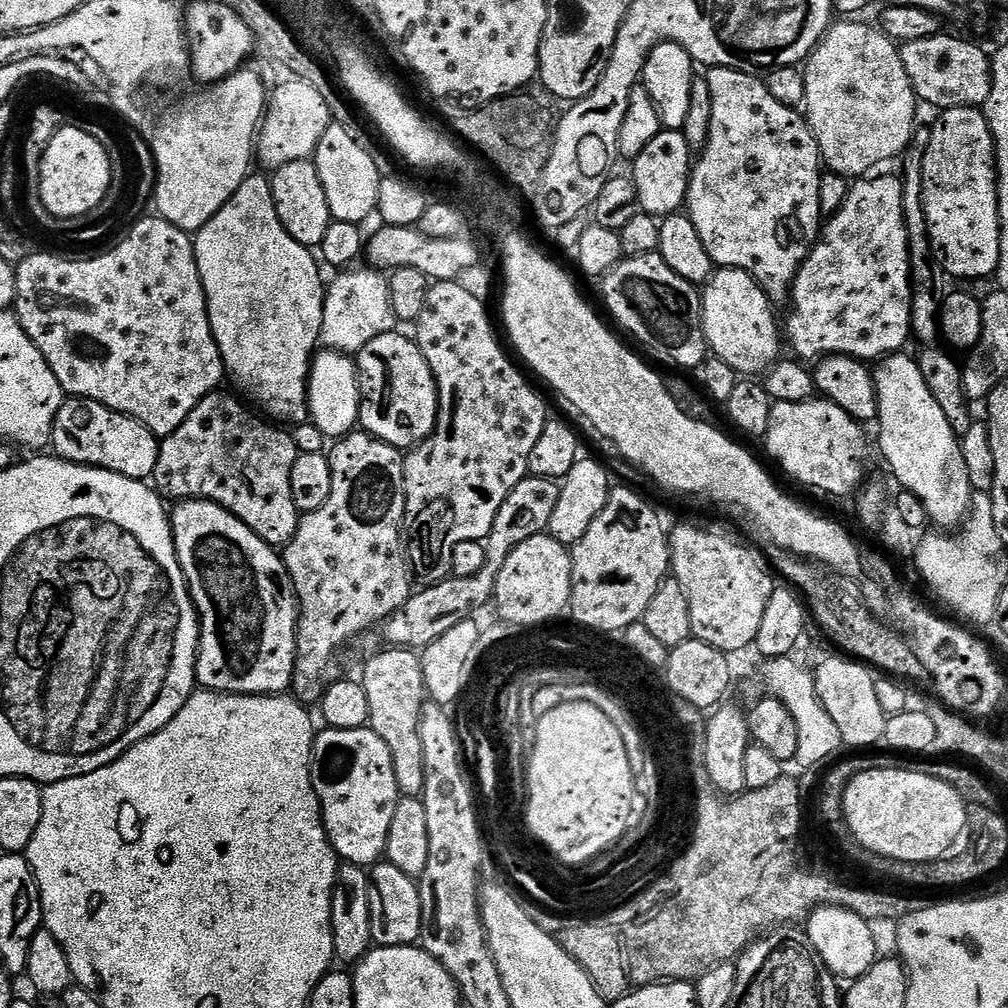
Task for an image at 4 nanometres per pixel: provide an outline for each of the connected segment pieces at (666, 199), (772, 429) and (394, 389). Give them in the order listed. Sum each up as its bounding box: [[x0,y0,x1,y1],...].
[[630,130,694,218],[766,398,868,496],[354,331,438,450]]

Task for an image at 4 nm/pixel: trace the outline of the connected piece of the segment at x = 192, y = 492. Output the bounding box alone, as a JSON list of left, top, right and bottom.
[151,390,298,546]

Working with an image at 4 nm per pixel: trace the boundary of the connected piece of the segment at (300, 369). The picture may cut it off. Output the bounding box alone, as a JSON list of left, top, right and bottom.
[194,175,326,426]

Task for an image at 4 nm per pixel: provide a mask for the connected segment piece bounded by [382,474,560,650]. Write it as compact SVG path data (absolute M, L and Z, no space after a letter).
M529 474L522 482L518 482L494 518L494 526L484 544L482 570L478 570L472 577L444 578L438 584L429 584L413 591L408 601L383 623L384 636L392 643L389 645L406 650L421 650L424 646L435 645L442 634L467 619L475 608L482 607L487 600L489 603L496 591L498 570L502 570L506 558L510 558L512 551L522 546L526 538L539 536L547 529L550 514L554 514L559 497L560 484L557 481Z

